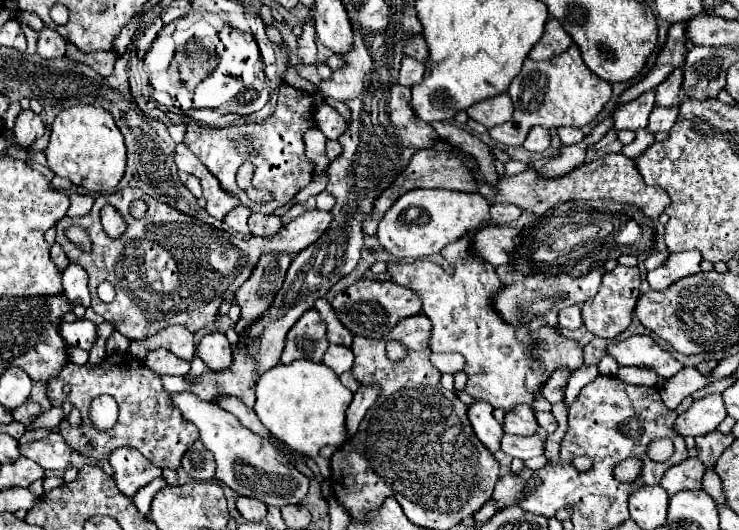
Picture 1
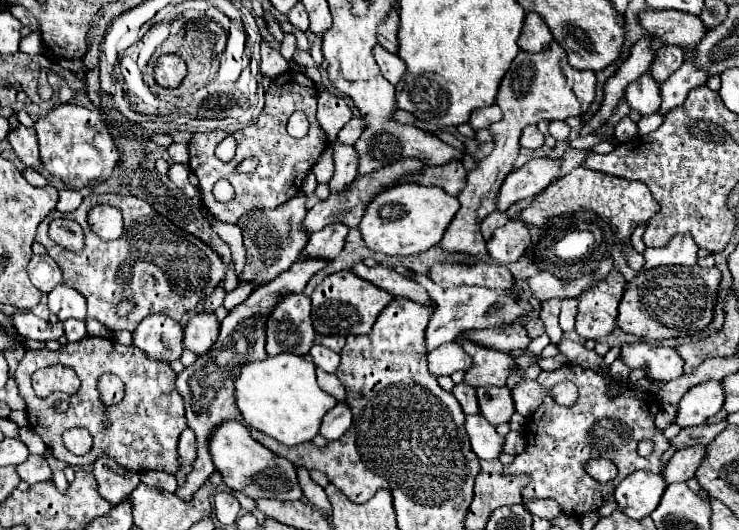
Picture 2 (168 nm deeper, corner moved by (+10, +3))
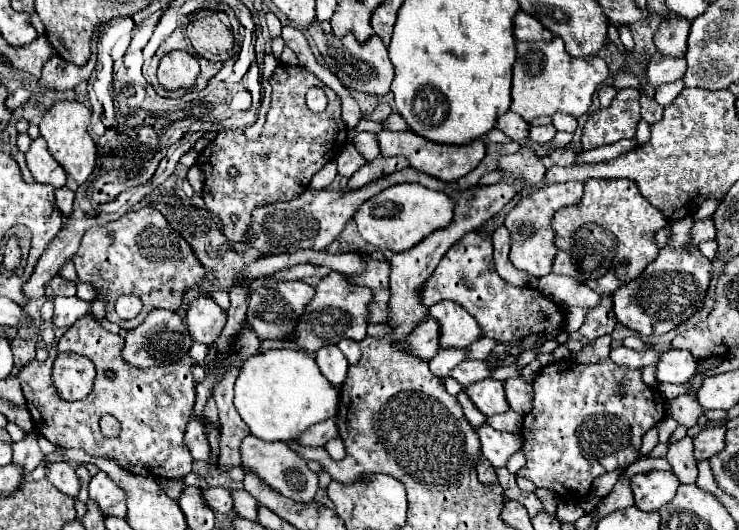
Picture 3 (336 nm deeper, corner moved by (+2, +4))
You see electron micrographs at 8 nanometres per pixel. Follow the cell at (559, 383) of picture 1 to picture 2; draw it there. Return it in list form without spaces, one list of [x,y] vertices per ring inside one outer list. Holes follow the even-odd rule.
[[[522,381],[512,389],[512,397],[514,397],[514,405],[516,411],[524,417],[530,417],[542,403],[544,399],[544,389],[538,381]]]

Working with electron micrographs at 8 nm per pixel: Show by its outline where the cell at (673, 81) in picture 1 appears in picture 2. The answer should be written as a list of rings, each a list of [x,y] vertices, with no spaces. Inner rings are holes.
[[[664,45],[656,51],[656,59],[650,67],[650,75],[656,83],[664,83],[684,63],[684,51],[680,47]]]

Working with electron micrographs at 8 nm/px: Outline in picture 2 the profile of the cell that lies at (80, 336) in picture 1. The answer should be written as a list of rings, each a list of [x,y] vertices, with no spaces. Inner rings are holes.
[[[24,313],[24,315],[14,315],[12,317],[14,329],[26,337],[26,339],[36,339],[36,341],[56,341],[64,337],[64,325],[62,323],[50,323],[34,313]]]

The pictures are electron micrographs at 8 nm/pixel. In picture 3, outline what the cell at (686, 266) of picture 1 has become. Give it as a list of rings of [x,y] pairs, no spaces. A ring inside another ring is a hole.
[[[712,218],[698,220],[692,226],[692,244],[698,246],[704,240],[714,240],[714,222],[712,222]]]

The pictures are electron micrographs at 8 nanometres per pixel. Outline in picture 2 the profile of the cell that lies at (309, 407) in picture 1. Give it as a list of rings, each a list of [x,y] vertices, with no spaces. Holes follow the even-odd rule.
[[[276,355],[242,367],[242,375],[236,379],[236,405],[250,427],[284,445],[300,445],[312,441],[320,431],[322,417],[336,405],[336,399],[320,389],[316,367],[310,359]]]

